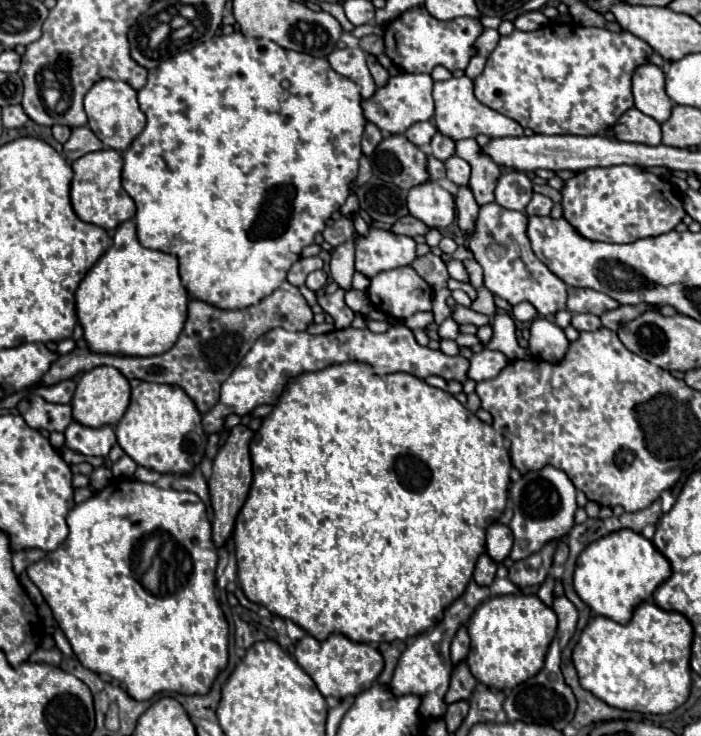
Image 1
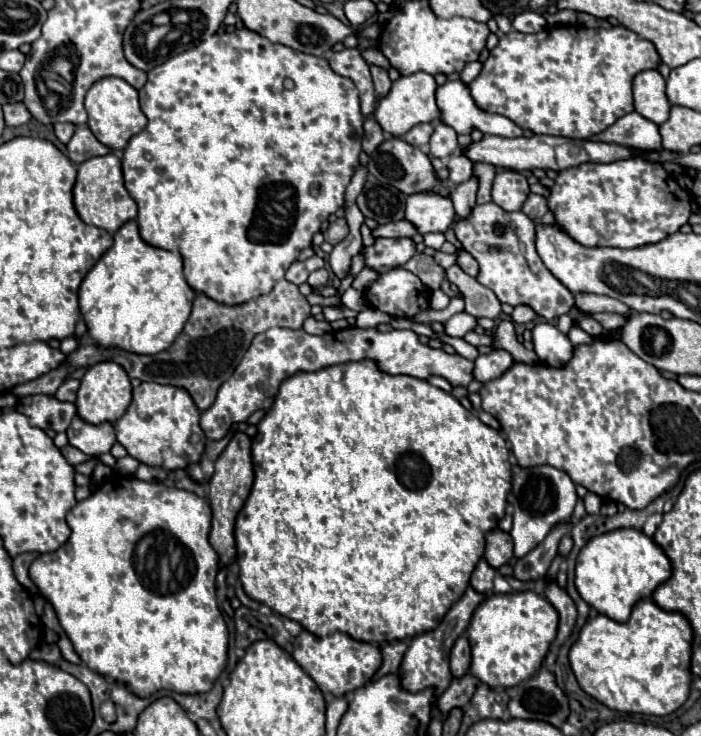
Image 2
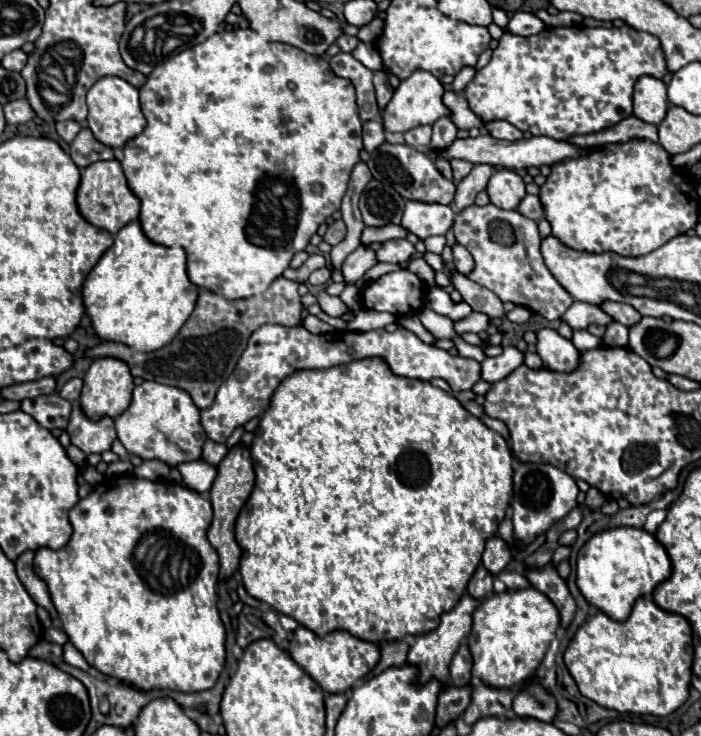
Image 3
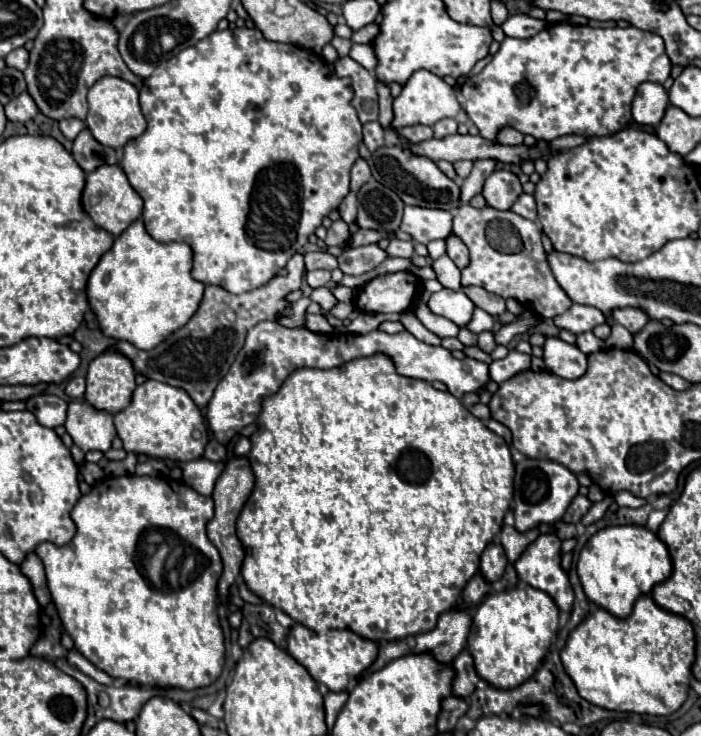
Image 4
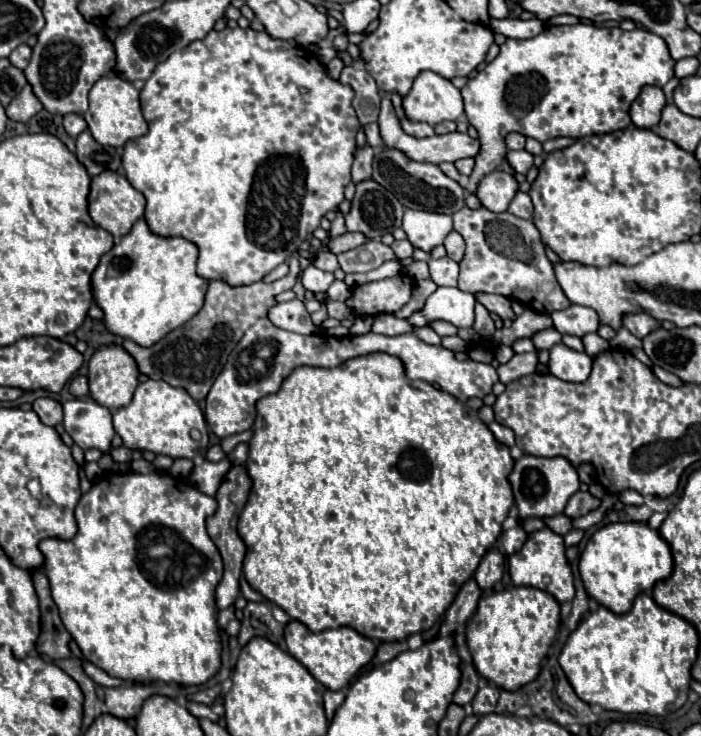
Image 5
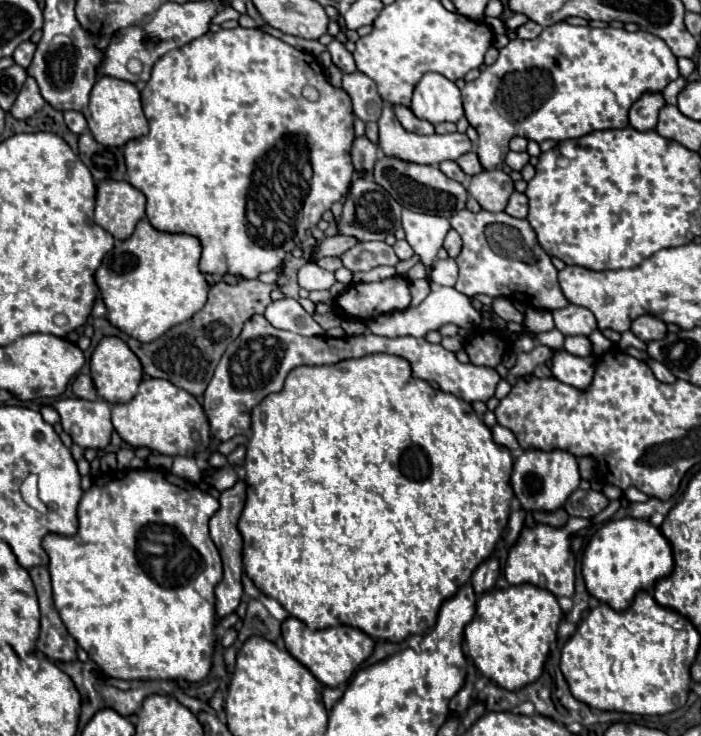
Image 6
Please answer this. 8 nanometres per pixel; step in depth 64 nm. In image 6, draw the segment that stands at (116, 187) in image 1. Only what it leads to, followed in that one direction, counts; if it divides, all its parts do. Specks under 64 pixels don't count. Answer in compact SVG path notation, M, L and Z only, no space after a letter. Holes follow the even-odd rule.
M106 180L96 186L94 222L116 240L128 240L140 218L144 218L146 198L128 182Z

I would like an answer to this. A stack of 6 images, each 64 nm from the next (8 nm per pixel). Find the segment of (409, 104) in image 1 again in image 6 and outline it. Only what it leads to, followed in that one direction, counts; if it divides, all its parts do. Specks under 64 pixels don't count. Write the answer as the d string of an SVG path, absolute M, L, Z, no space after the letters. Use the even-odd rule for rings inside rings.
M428 72L418 82L410 110L432 124L440 122L458 122L464 116L460 90L458 86L434 72Z

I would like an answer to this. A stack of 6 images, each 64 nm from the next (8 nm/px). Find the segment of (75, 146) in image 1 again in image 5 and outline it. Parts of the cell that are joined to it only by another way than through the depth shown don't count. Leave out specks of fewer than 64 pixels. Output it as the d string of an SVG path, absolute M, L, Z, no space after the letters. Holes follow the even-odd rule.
M88 130L76 138L76 156L90 176L98 176L106 170L122 172L122 158L114 148L98 144Z

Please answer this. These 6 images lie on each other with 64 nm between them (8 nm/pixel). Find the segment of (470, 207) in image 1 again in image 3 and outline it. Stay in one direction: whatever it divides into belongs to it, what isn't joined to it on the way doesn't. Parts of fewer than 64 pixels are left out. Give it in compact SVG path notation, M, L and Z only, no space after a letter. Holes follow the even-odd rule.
M476 164L476 166L472 168L472 172L470 172L464 180L460 180L460 182L456 184L458 190L456 190L456 196L454 196L454 206L456 206L458 210L470 206L470 204L474 202L476 194L486 188L488 178L492 176L492 172L494 172L494 168L492 168L490 164Z

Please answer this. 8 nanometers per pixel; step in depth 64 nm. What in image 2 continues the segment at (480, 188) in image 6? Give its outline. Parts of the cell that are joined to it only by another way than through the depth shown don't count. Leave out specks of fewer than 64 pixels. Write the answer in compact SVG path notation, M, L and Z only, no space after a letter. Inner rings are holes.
M498 170L492 182L492 200L504 210L520 210L530 188L522 174L514 170Z

